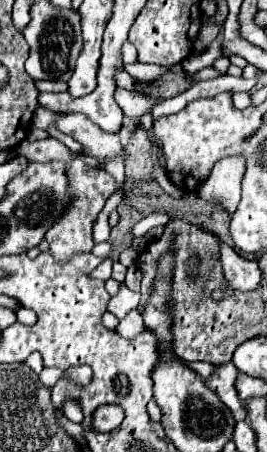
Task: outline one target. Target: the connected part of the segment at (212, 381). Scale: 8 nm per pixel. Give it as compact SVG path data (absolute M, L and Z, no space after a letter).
M226 363L226 365L216 365L214 373L204 381L206 387L210 391L214 391L220 401L234 413L236 421L246 419L246 407L242 405L238 393L236 393L236 379L238 379L240 371L234 367L234 363Z

